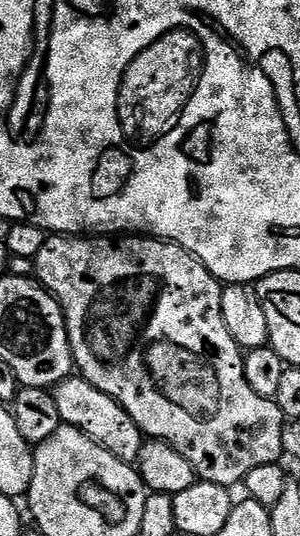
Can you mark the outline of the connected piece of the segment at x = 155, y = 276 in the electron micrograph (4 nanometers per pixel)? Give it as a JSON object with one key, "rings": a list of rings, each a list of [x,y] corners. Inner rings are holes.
{"rings":[[[50,235],[47,236],[44,247],[40,247],[40,255],[34,258],[34,268],[37,280],[42,288],[47,289],[66,316],[66,330],[70,340],[70,350],[74,356],[74,368],[96,391],[104,391],[142,429],[147,438],[162,441],[171,445],[188,463],[192,463],[197,480],[225,485],[227,487],[241,486],[246,480],[248,471],[256,467],[264,467],[264,463],[279,464],[283,460],[282,427],[284,418],[277,400],[256,395],[244,375],[244,353],[238,348],[236,339],[228,335],[228,327],[224,327],[222,314],[223,282],[212,276],[187,249],[172,241],[164,241],[149,235]]]}

